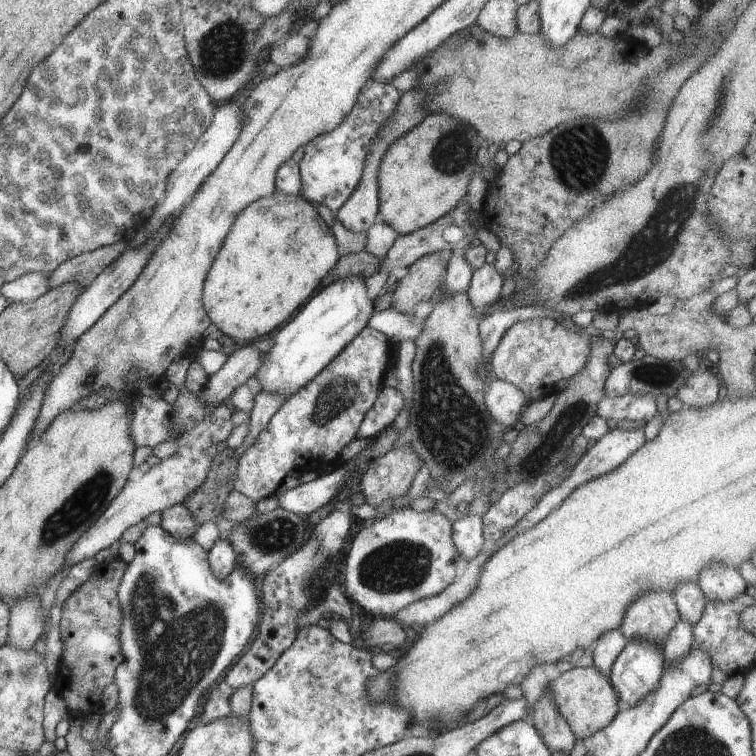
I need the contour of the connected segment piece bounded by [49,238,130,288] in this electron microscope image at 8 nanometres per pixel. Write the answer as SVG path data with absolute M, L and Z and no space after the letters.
M128 238L117 240L93 251L86 251L63 262L49 276L49 288L64 283L78 283L86 288L96 277L127 248Z

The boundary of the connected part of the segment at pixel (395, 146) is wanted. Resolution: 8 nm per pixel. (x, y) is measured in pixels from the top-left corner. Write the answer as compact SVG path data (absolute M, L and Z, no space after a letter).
M446 111L428 114L420 124L398 137L386 149L379 164L379 212L386 224L394 227L399 235L405 235L432 224L450 212L466 194L468 183L476 170L476 153L483 143L470 123L466 124Z

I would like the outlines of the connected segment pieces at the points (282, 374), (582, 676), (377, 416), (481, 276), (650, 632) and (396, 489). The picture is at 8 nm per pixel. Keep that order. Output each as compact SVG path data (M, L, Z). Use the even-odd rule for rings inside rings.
M352 274L342 280L335 280L312 295L307 303L298 310L298 314L276 334L276 343L267 352L256 376L261 390L282 393L287 398L299 388L309 383L342 349L369 323L374 312L374 299L367 293L370 281L362 275Z
M594 666L573 667L563 672L559 678L549 682L549 692L575 737L583 741L602 728L606 728L619 713L619 698L613 684L609 677L604 676Z
M384 387L361 422L356 438L379 434L385 427L392 425L404 406L404 396L399 389Z
M486 262L482 268L474 271L467 290L472 306L479 312L496 303L501 298L504 280L492 262Z
M650 591L629 604L619 629L623 632L627 640L641 637L645 641L653 641L658 645L664 646L669 632L680 618L675 597L672 593Z
M411 444L399 449L392 448L371 462L362 475L359 492L372 507L384 501L393 501L407 494L422 466L423 461Z

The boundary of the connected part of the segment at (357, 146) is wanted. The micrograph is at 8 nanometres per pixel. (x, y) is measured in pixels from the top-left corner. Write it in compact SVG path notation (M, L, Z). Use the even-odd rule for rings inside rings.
M374 83L356 97L356 104L333 131L307 142L304 156L299 161L302 176L300 195L307 201L338 211L358 186L375 132L392 116L402 95L391 84Z

